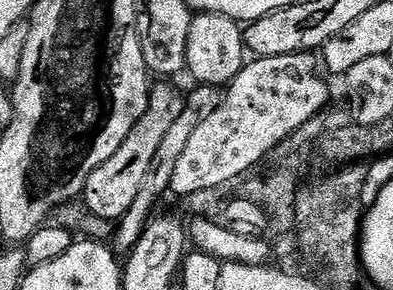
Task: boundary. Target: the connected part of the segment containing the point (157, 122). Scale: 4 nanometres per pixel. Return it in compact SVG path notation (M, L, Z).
M158 83L151 88L146 113L140 115L136 127L128 131L128 139L120 143L120 151L116 151L116 155L112 155L108 163L100 163L100 167L96 167L92 175L88 175L81 200L93 216L117 223L128 211L128 207L132 207L132 202L140 192L140 183L144 183L144 175L148 175L152 158L156 155L160 142L164 140L164 134L172 128L172 123L176 123L176 115L180 115L180 111L184 111L186 106L185 96L181 92L178 94L170 85L173 84Z

